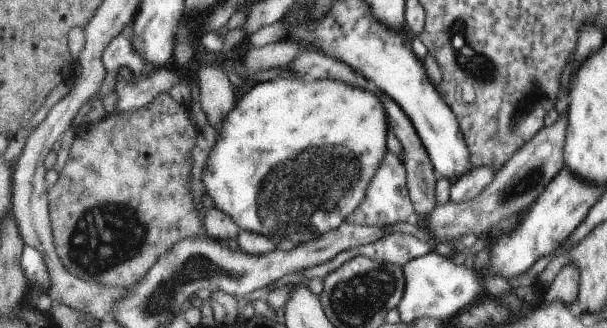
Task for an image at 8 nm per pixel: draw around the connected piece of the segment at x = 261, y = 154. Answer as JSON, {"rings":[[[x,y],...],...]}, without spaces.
{"rings":[[[291,75],[289,78],[278,76],[268,82],[260,82],[250,88],[241,96],[230,112],[230,116],[224,120],[224,126],[217,130],[217,139],[212,146],[201,172],[201,181],[204,192],[212,198],[214,207],[220,208],[232,220],[240,226],[241,230],[256,232],[266,238],[270,238],[277,246],[285,243],[295,243],[297,246],[316,240],[328,232],[336,231],[360,204],[363,204],[367,196],[368,186],[372,183],[372,176],[380,171],[388,153],[388,114],[384,108],[384,102],[371,90],[364,90],[358,86],[344,84],[338,80],[304,80],[299,75]]]}

